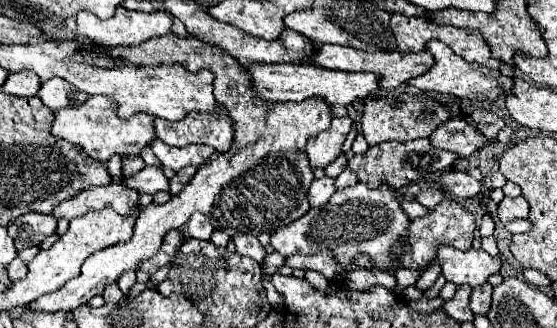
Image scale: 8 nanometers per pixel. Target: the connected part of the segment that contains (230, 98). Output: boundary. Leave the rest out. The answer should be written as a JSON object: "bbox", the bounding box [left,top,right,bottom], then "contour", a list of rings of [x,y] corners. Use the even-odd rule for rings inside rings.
{"bbox":[30,36,334,312],"contour":[[[160,36],[156,40],[146,40],[136,46],[102,46],[98,50],[114,56],[130,60],[140,66],[160,66],[160,64],[180,64],[188,72],[198,72],[202,68],[216,74],[214,92],[216,100],[228,110],[232,116],[232,128],[236,128],[232,148],[200,166],[186,188],[174,196],[166,204],[150,204],[140,210],[140,218],[134,224],[134,236],[130,242],[116,244],[104,248],[102,252],[92,254],[78,278],[66,282],[64,288],[44,294],[30,304],[36,312],[72,312],[78,306],[84,306],[90,298],[102,294],[106,284],[112,284],[126,270],[136,270],[140,260],[154,256],[162,244],[162,238],[168,230],[180,228],[194,212],[202,212],[210,218],[216,230],[228,232],[228,236],[236,234],[262,234],[274,232],[290,224],[292,220],[304,216],[310,210],[308,204],[308,188],[314,180],[312,168],[306,158],[306,142],[310,136],[328,128],[334,114],[326,100],[304,100],[304,102],[288,102],[288,104],[268,104],[260,100],[256,92],[252,92],[252,80],[248,80],[248,72],[244,66],[236,62],[220,48],[212,48],[212,44],[204,44],[196,40],[196,36]],[[294,156],[294,158],[292,158]],[[304,156],[304,158],[300,158]]]}

